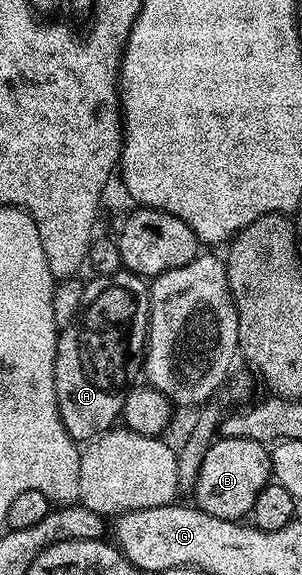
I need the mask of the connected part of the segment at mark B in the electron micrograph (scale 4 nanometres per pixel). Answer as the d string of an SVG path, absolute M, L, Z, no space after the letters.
M220 437L202 459L194 490L195 504L218 519L239 522L251 514L258 491L262 491L262 487L269 485L272 480L272 454L265 442Z

